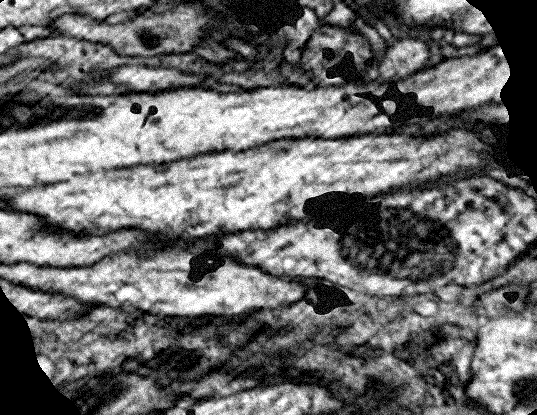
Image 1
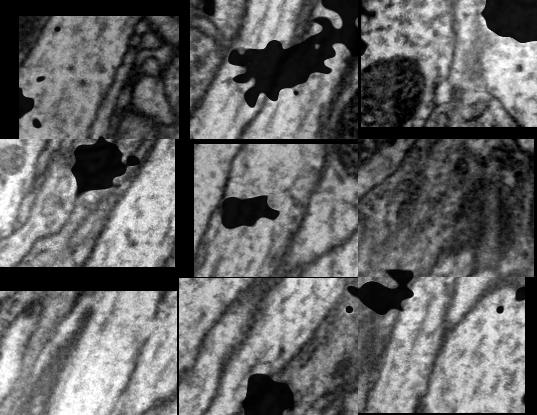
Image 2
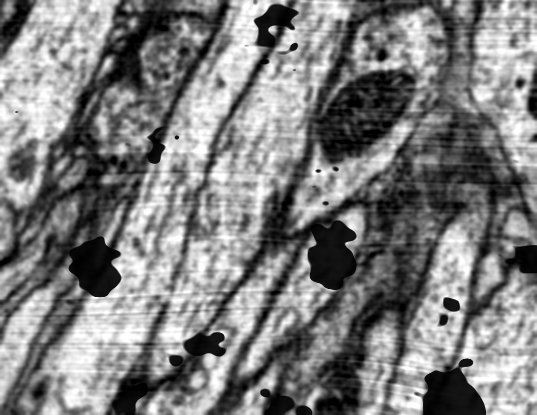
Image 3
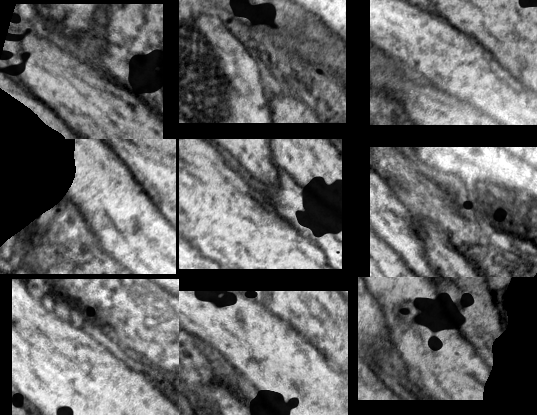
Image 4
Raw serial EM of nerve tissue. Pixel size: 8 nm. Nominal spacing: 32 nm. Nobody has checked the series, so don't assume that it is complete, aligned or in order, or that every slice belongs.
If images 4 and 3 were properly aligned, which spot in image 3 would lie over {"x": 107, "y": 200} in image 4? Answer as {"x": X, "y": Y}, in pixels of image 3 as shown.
{"x": 227, "y": 53}

